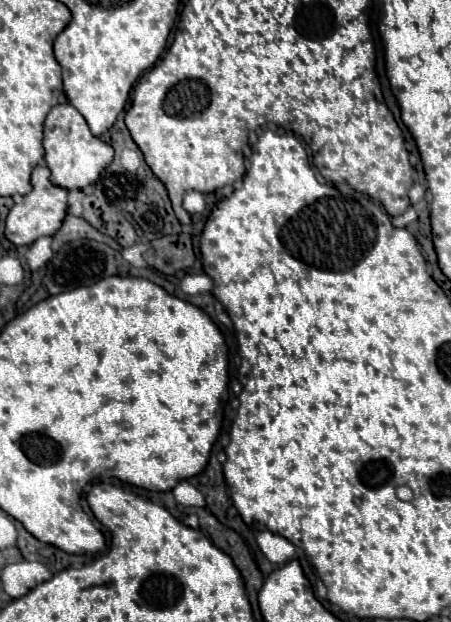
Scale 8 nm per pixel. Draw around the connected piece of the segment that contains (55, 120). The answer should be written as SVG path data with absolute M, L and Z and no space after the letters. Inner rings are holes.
M68 103L56 105L50 109L44 121L44 135L42 135L42 147L44 147L44 161L50 169L50 181L56 187L74 191L84 189L100 177L100 173L110 165L114 157L114 149L94 137L84 121L84 117Z

